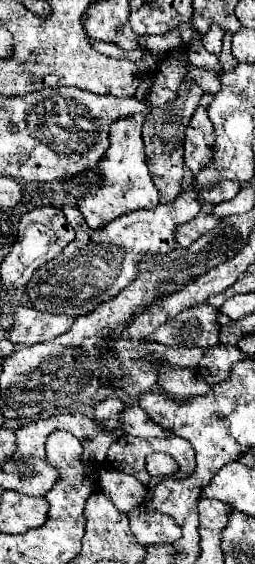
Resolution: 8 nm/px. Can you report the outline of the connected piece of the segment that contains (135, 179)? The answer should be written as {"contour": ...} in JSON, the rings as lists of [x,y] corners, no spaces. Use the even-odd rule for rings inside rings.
{"contour":[[[130,115],[126,119],[118,119],[118,123],[110,125],[110,147],[106,155],[100,161],[100,173],[104,177],[102,189],[94,193],[86,193],[84,199],[80,199],[78,209],[84,215],[86,223],[92,229],[100,229],[108,221],[114,221],[128,211],[134,209],[154,209],[158,207],[158,189],[154,187],[150,179],[150,171],[146,165],[146,153],[144,143],[140,137],[140,129],[146,115]]]}

